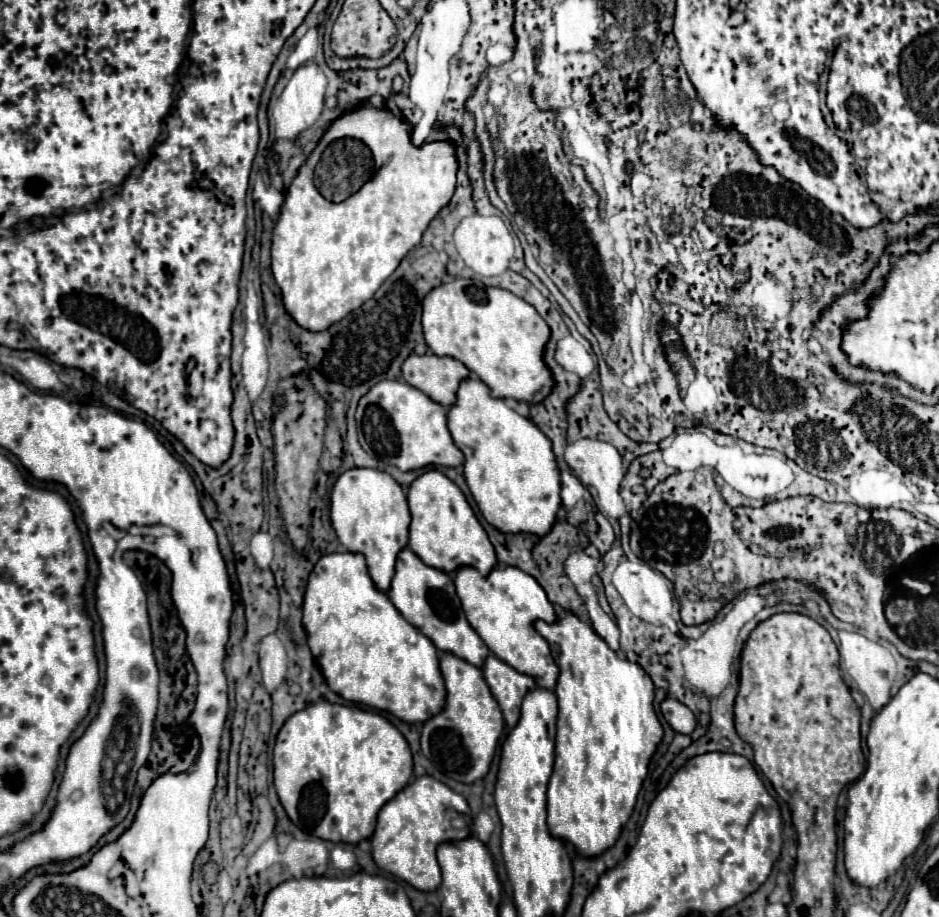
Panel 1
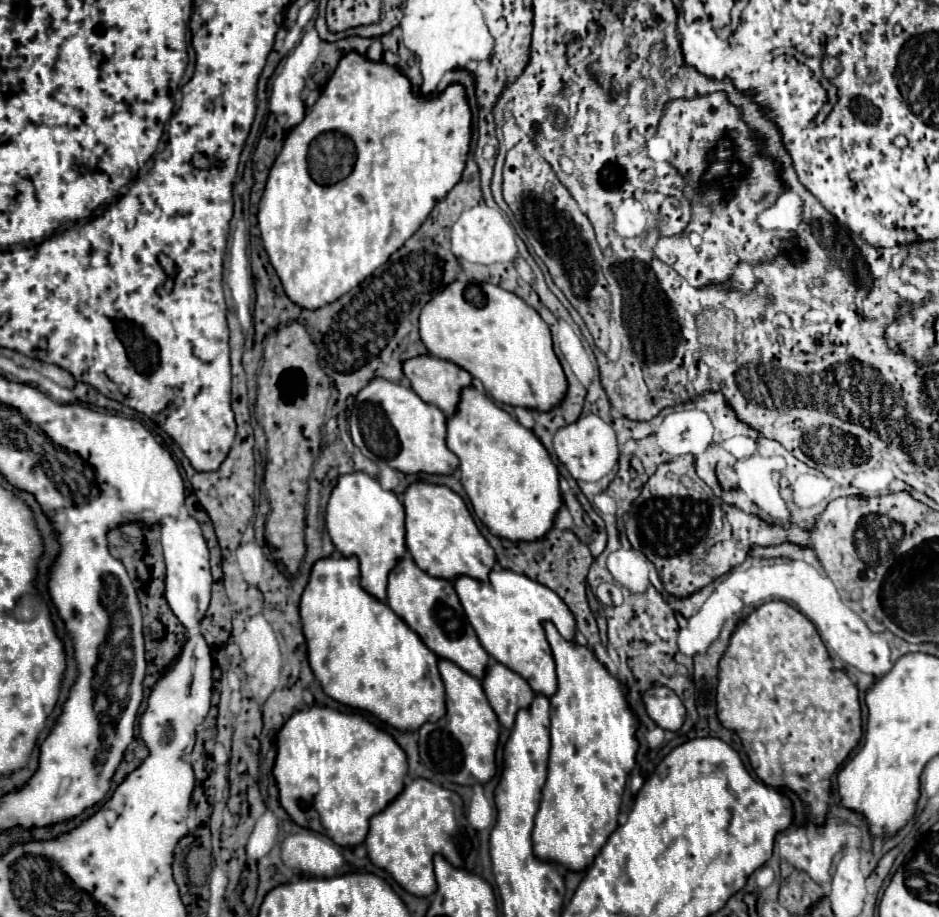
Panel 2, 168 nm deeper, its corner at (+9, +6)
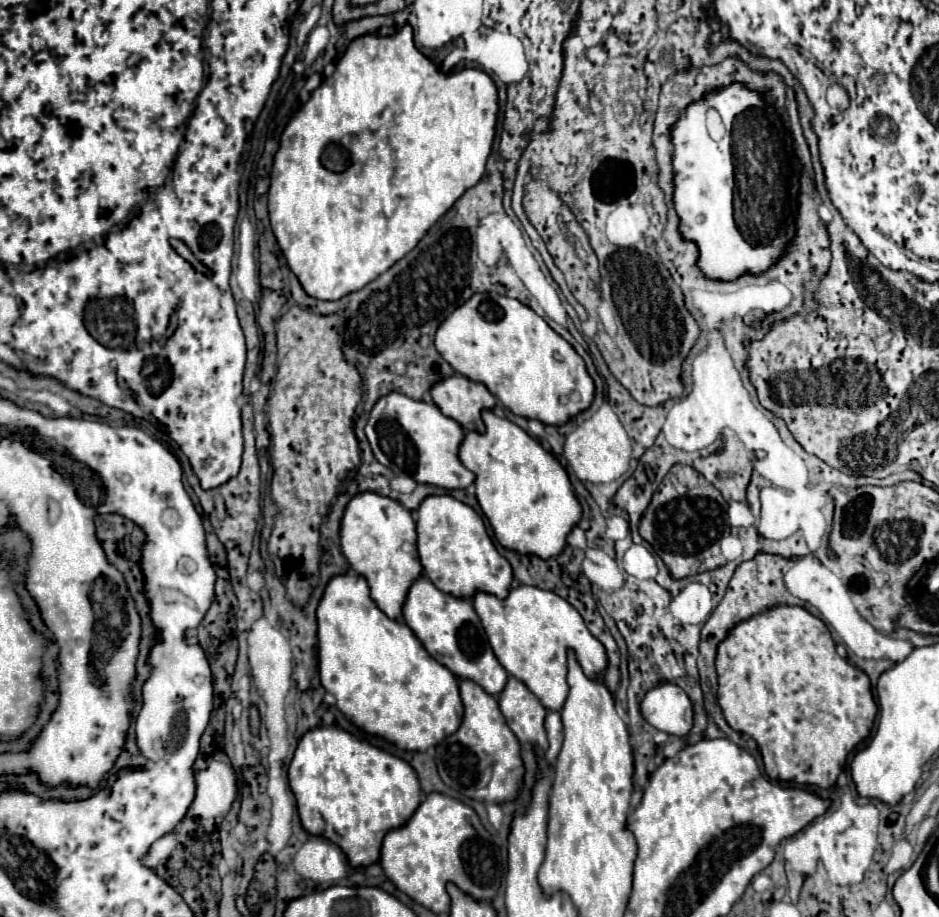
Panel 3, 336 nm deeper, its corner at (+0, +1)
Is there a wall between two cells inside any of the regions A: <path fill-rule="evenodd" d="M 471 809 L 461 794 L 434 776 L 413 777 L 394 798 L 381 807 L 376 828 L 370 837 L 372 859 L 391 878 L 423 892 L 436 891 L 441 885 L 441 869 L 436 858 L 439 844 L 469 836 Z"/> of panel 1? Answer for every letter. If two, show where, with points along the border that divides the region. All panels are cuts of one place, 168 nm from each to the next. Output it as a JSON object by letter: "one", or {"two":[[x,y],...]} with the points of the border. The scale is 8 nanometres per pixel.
{"A":"one"}

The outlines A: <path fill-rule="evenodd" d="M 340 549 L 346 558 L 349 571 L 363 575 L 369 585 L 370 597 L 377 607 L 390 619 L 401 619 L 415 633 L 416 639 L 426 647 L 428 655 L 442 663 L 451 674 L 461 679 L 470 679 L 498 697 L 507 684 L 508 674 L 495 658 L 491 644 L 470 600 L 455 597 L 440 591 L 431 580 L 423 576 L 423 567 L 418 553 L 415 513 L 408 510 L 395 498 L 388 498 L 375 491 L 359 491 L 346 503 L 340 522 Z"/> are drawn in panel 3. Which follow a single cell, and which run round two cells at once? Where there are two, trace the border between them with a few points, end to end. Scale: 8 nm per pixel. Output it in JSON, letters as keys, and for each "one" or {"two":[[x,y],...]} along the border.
{"A":{"two":[[421,573],[408,587],[401,607],[401,618]]}}

